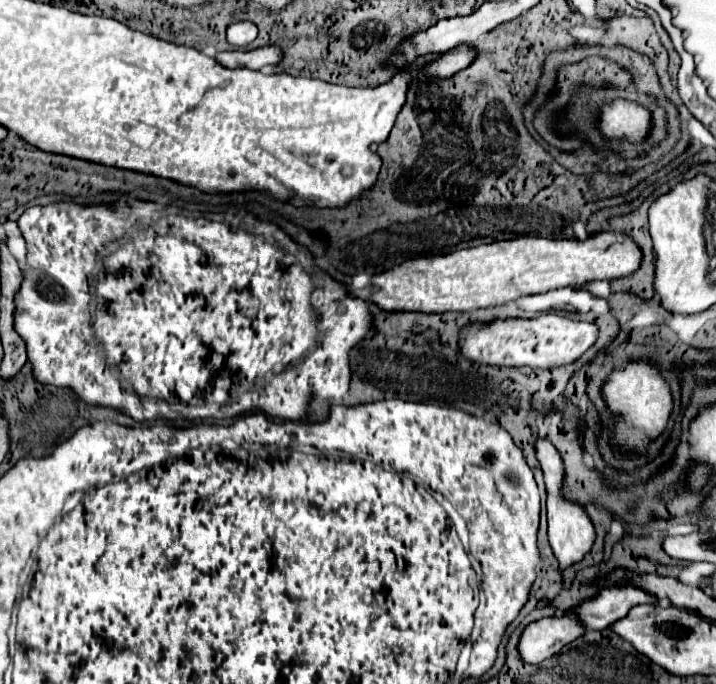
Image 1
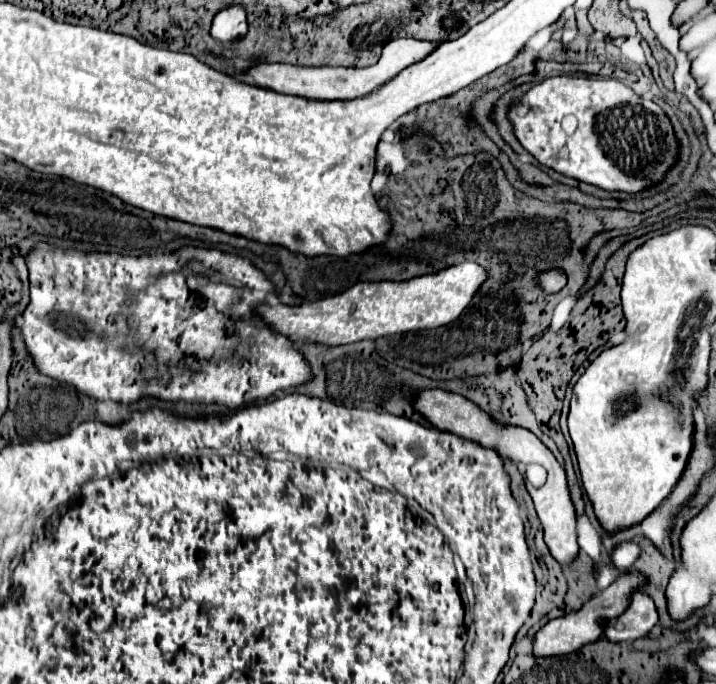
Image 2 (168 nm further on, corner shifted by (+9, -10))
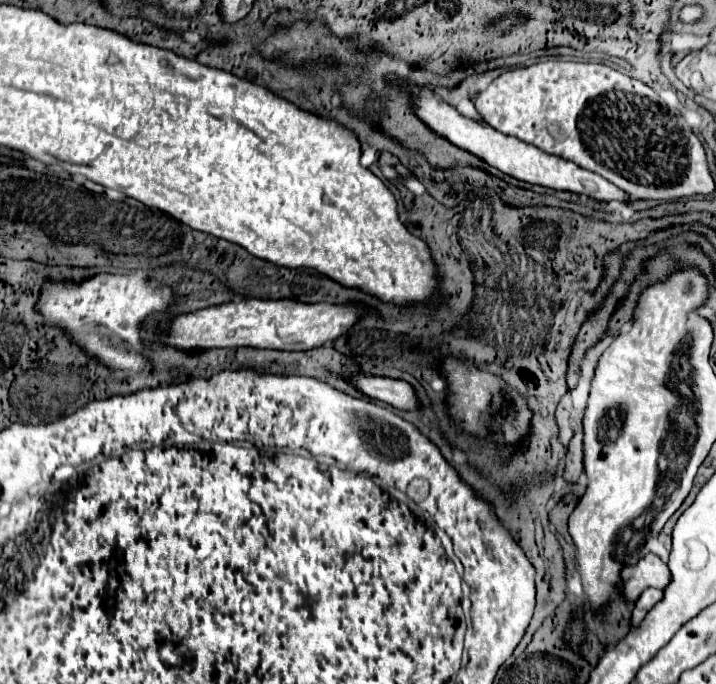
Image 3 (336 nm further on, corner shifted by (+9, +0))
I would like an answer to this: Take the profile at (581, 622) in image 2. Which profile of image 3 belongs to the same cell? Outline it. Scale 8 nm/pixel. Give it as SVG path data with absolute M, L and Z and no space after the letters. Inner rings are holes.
M648 554L636 566L626 566L622 570L622 582L624 596L634 602L646 588L666 588L670 584L670 572L656 554Z

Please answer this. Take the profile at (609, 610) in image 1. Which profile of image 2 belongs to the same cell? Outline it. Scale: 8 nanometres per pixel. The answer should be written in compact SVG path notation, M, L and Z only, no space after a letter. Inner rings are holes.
M634 592L624 614L612 618L612 622L604 624L604 638L612 642L638 640L644 638L658 622L658 612L650 596L642 592Z

